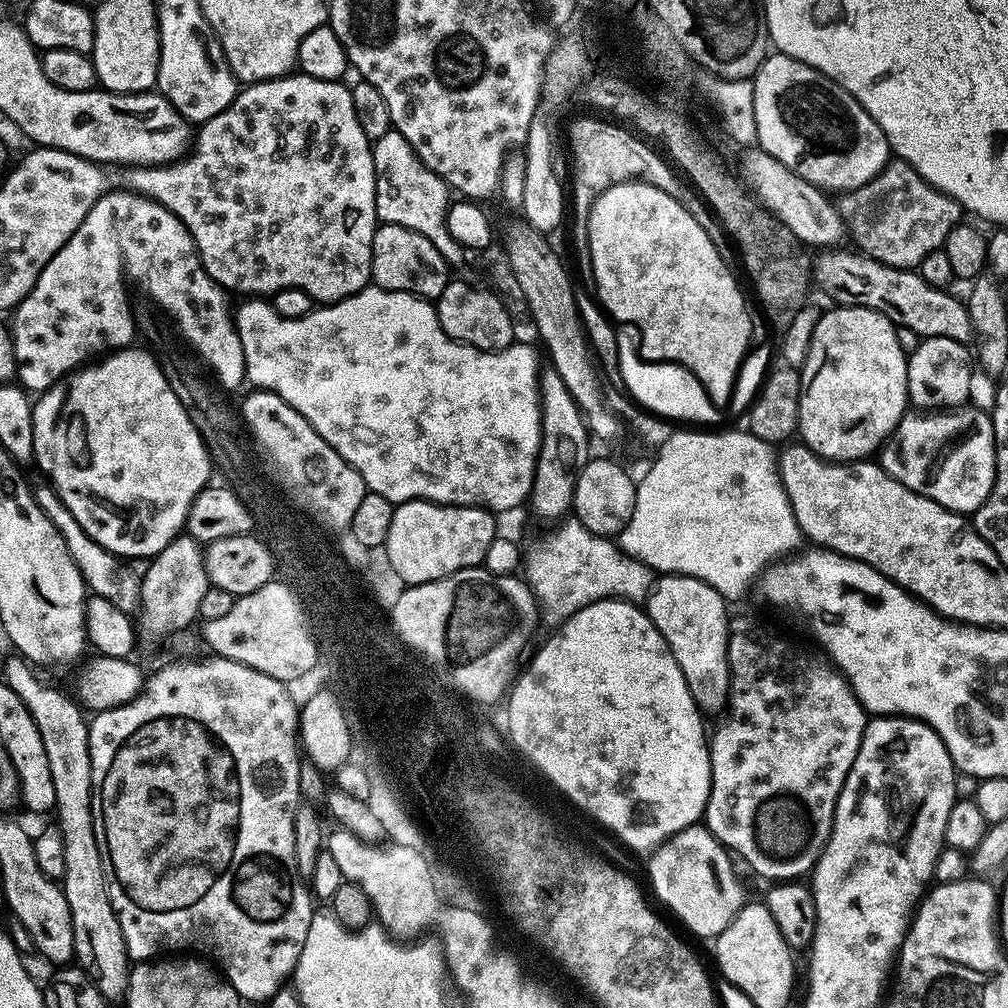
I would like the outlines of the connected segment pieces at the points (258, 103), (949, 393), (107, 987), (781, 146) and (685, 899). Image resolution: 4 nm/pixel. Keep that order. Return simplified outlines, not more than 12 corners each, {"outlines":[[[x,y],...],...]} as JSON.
{"outlines":[[[340,80],[241,87],[125,189],[215,284],[369,287],[372,144]],[[925,336],[907,353],[920,410],[969,403],[969,345]],[[19,654],[3,683],[42,734],[74,960],[109,1002],[130,961],[92,820],[89,721]],[[770,54],[752,84],[756,144],[828,194],[890,163],[842,85]],[[692,824],[647,857],[656,896],[715,938],[746,903],[733,857]]]}

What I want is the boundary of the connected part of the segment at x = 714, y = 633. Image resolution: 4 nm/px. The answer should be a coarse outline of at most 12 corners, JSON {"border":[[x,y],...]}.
{"border":[[664,574],[646,611],[701,713],[727,703],[729,605]]}

